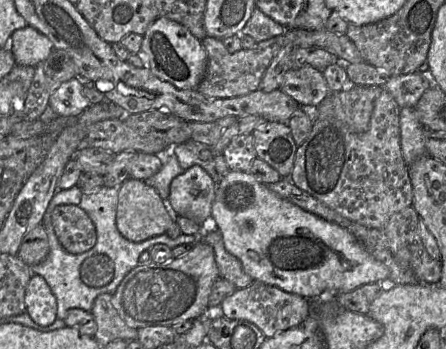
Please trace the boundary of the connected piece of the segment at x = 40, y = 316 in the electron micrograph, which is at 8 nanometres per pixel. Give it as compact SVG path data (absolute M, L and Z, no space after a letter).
M36 274L25 292L25 312L40 326L47 327L57 319L57 300L46 280Z

